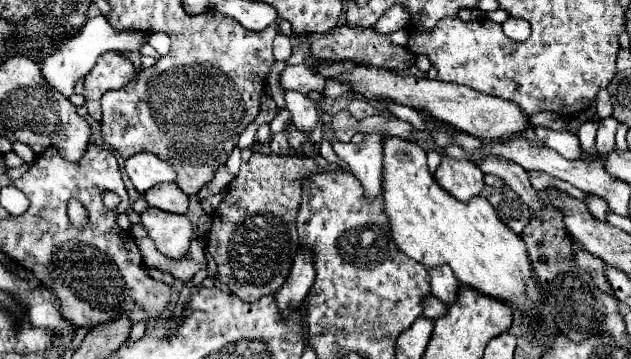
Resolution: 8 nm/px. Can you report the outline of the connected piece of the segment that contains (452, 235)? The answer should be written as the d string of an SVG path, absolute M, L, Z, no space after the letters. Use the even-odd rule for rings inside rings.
M388 137L384 143L384 175L382 175L382 197L386 201L386 215L390 217L392 225L392 235L400 251L404 251L410 259L422 263L426 269L440 267L440 265L450 265L456 279L480 291L486 297L494 297L498 301L504 301L508 305L516 305L520 313L534 317L538 303L542 301L538 281L532 271L532 263L526 251L526 243L520 235L510 231L488 199L476 197L470 203L460 203L452 195L448 195L444 189L438 187L434 177L430 175L426 167L426 153L416 145L400 137Z

